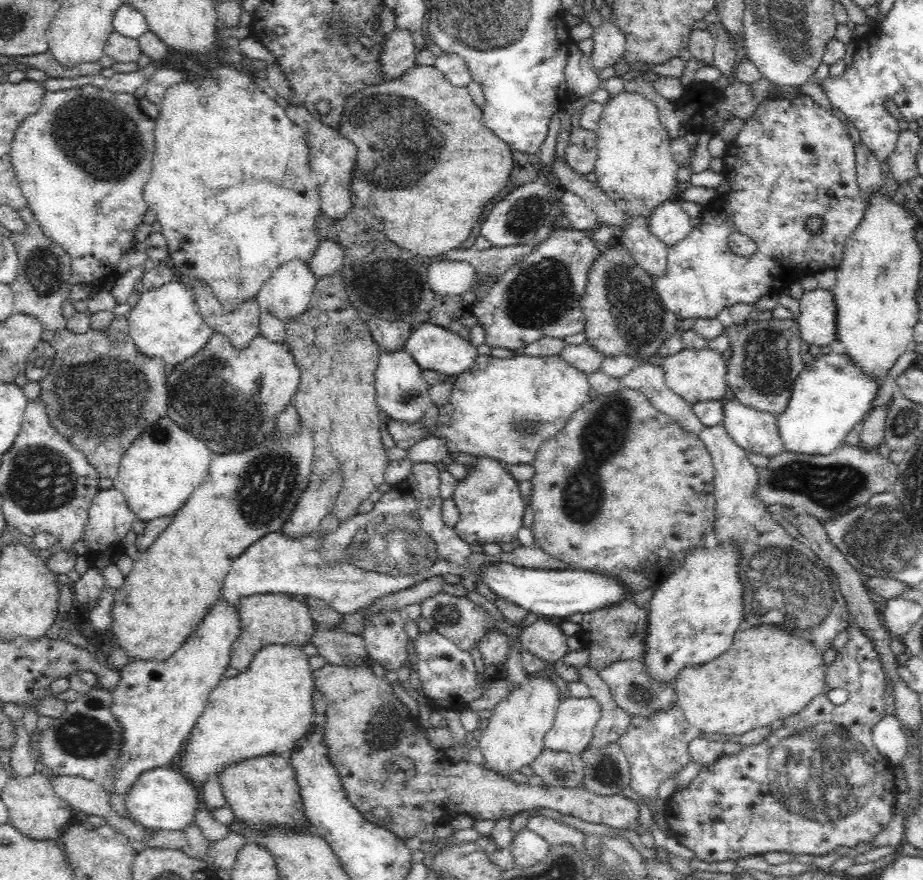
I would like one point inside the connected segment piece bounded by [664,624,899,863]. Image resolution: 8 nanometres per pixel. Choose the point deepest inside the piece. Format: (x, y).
(771, 797)

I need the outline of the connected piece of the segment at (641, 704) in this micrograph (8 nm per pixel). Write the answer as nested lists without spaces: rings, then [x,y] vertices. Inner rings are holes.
[[[636,659],[616,660],[610,666],[596,670],[596,674],[606,683],[615,703],[628,713],[649,715],[660,709],[667,709],[672,703],[676,703],[677,695],[673,685],[665,686],[652,682],[645,674],[641,661]]]

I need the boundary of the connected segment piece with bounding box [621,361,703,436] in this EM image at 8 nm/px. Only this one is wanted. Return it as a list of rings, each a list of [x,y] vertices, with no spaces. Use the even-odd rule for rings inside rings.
[[[659,361],[644,362],[621,378],[621,385],[644,394],[656,410],[674,417],[687,432],[699,436],[703,426],[694,413],[692,404],[666,387],[663,374]]]

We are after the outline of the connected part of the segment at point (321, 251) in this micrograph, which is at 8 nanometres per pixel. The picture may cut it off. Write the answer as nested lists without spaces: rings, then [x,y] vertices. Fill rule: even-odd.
[[[322,239],[314,256],[308,261],[311,272],[314,273],[315,281],[321,277],[336,273],[343,268],[343,250],[338,241]]]

